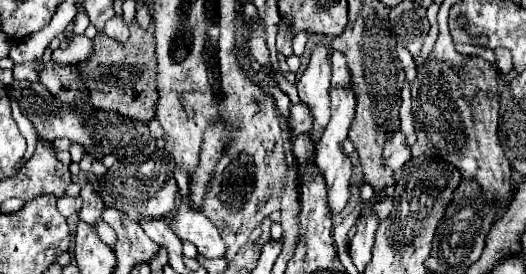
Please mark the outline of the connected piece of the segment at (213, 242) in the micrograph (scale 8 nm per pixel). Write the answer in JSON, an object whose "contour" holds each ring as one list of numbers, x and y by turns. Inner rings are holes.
{"contour":[[184,202,176,212,176,220,170,224,170,228,180,240,192,242,204,258,222,258,226,254,226,246,218,228,202,212,184,208]]}

